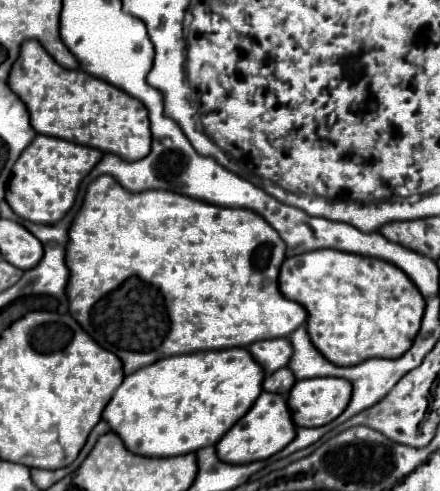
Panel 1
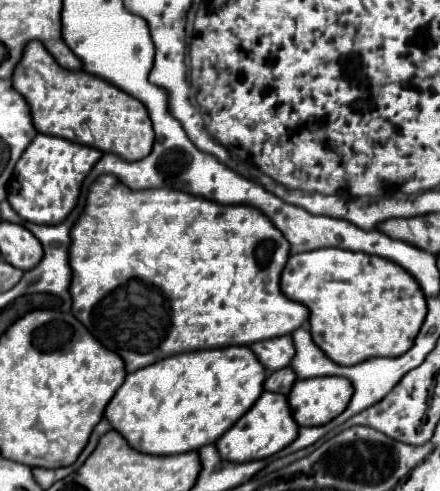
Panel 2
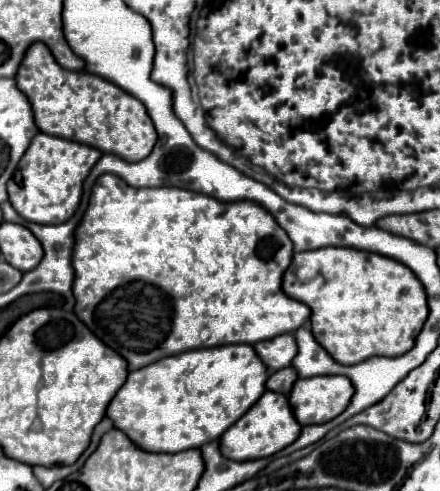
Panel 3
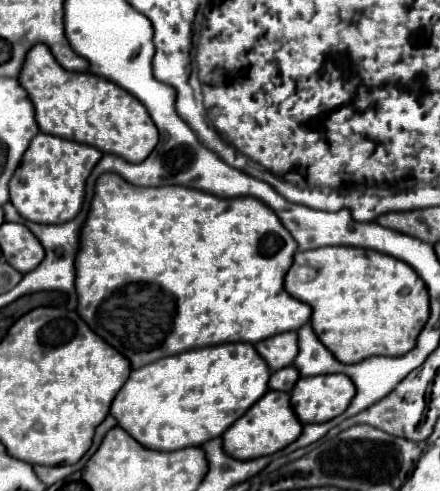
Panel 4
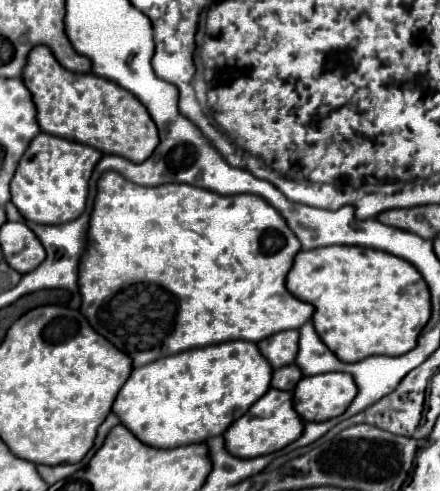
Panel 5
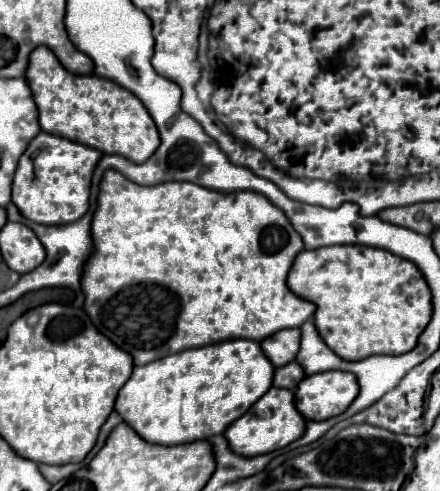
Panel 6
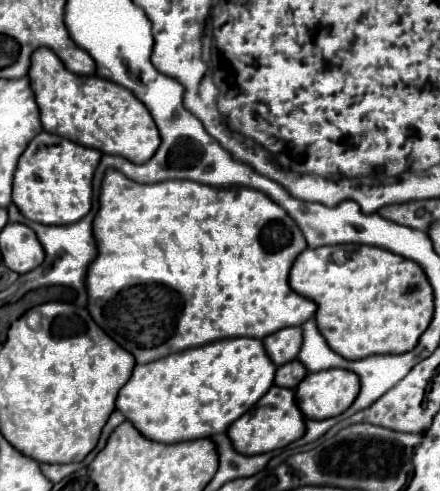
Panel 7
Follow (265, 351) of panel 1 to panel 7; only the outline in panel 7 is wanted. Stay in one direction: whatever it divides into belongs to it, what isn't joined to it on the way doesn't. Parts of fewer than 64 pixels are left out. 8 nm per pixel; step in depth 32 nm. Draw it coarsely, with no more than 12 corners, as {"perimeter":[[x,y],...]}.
{"perimeter":[[282,328],[262,340],[276,366],[294,360],[300,328]]}

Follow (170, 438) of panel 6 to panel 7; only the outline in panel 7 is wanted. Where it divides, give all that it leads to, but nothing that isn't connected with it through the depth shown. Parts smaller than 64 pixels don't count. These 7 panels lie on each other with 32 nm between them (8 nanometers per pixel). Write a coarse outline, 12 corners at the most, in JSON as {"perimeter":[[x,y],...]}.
{"perimeter":[[260,340],[136,366],[116,410],[148,440],[226,432],[268,392]]}

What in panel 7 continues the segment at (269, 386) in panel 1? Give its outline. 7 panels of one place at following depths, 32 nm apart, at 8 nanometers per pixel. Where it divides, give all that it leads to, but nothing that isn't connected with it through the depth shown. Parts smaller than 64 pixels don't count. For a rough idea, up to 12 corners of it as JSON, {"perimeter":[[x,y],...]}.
{"perimeter":[[292,360],[276,370],[274,384],[296,388],[306,368]]}

